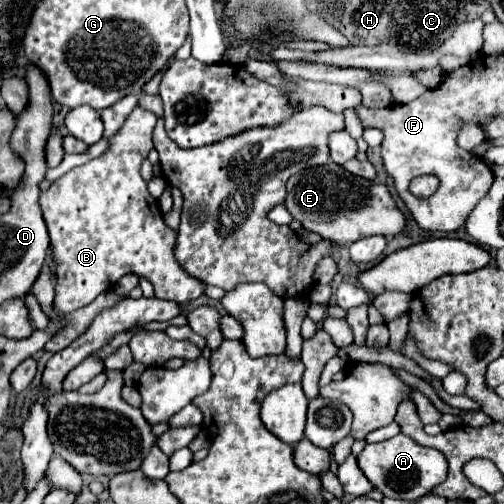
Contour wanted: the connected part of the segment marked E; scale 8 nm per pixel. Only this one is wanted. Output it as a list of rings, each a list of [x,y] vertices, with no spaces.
[[[335,162],[291,176],[287,182],[285,206],[305,230],[317,232],[321,238],[341,246],[349,246],[367,236],[385,236],[389,240],[407,228],[405,214],[383,182],[359,178]]]

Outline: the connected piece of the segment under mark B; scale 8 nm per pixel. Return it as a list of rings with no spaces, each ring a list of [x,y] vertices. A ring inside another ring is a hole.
[[[137,106],[133,114],[125,120],[121,130],[111,138],[107,154],[69,170],[59,180],[55,180],[47,192],[41,194],[41,208],[51,238],[49,256],[55,262],[57,282],[55,282],[53,310],[57,314],[69,314],[79,310],[81,306],[91,304],[101,292],[111,290],[115,282],[125,274],[145,276],[155,286],[157,294],[155,298],[171,300],[177,304],[195,300],[205,292],[205,284],[189,276],[183,270],[183,266],[175,260],[173,250],[177,242],[177,232],[165,224],[163,214],[159,210],[159,202],[149,194],[147,182],[141,178],[141,162],[143,158],[147,158],[149,150],[153,148],[151,136],[155,122],[157,118],[153,112]]]

